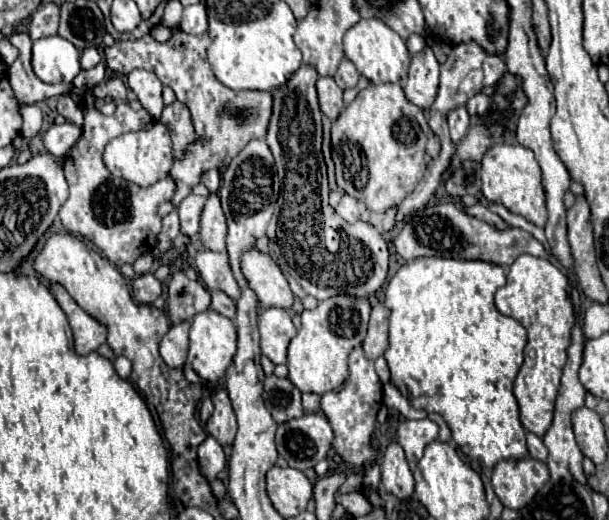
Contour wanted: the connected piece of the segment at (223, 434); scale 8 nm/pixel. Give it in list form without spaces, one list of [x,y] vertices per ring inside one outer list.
[[[221,389],[213,393],[213,403],[215,403],[215,411],[205,425],[207,433],[213,435],[221,445],[231,445],[237,433],[237,421],[227,391]]]

